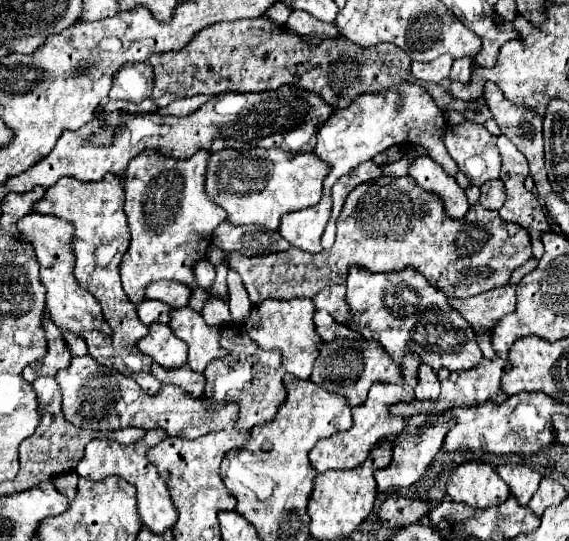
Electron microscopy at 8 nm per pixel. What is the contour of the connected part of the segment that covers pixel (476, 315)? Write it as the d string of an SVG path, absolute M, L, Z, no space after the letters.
M508 283L504 287L480 293L468 299L450 299L452 309L456 309L478 333L480 327L490 331L498 319L516 309L516 285Z

